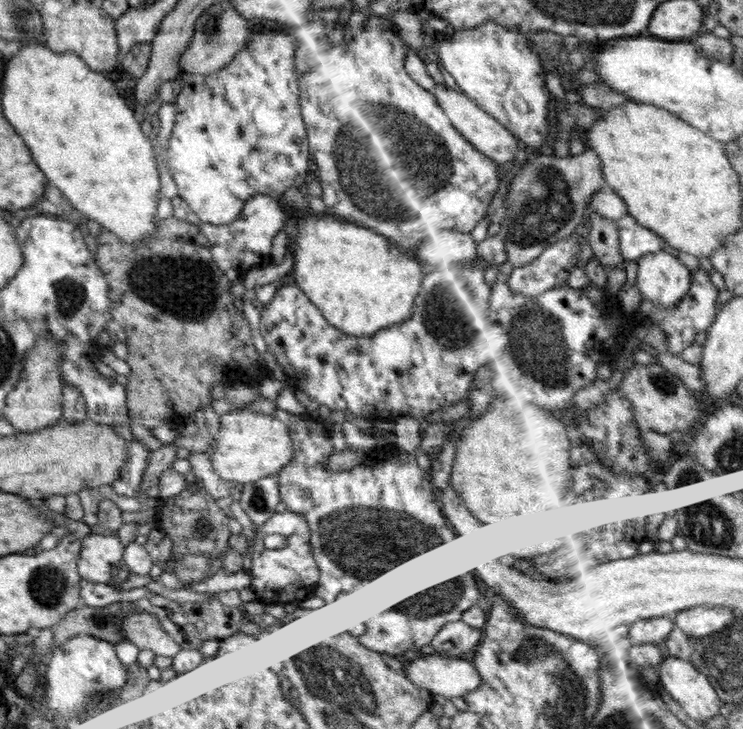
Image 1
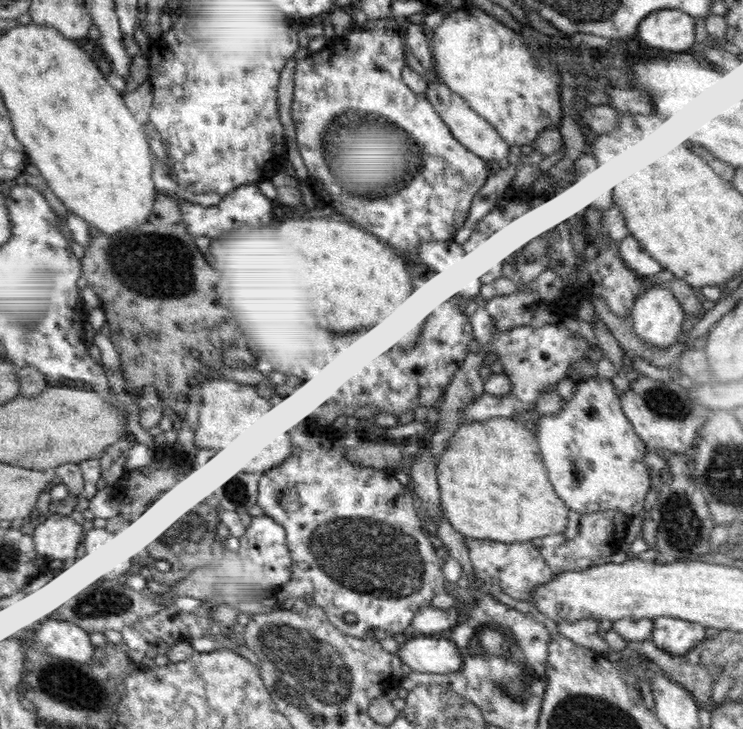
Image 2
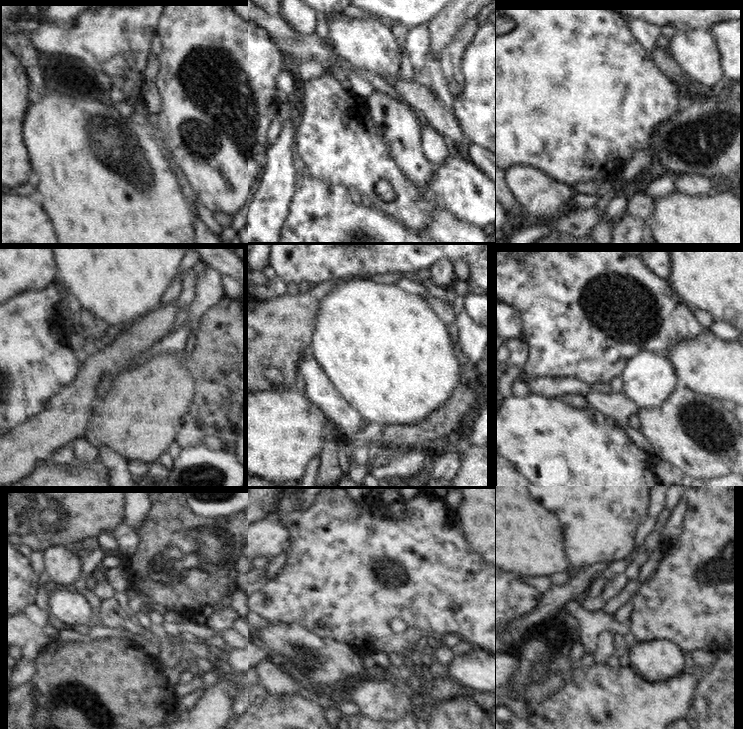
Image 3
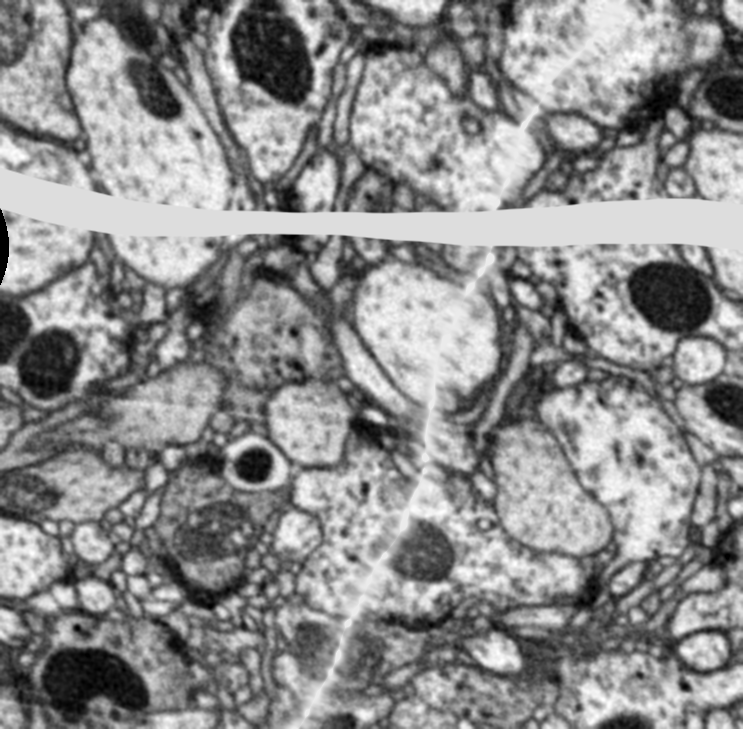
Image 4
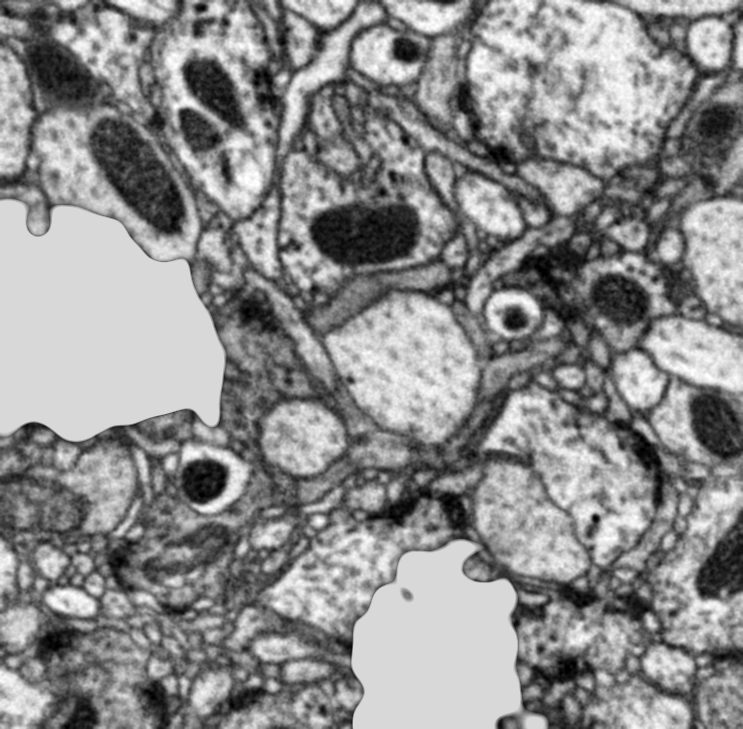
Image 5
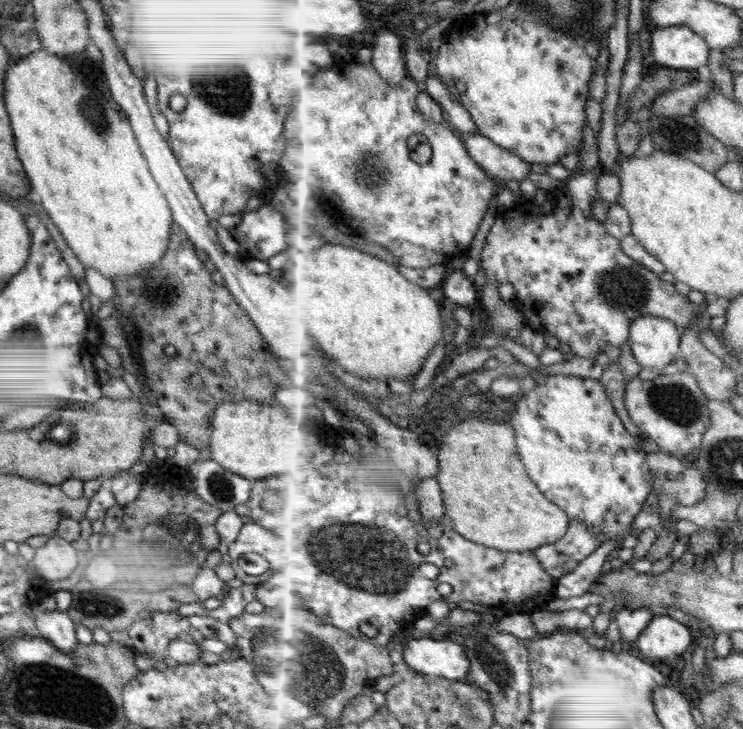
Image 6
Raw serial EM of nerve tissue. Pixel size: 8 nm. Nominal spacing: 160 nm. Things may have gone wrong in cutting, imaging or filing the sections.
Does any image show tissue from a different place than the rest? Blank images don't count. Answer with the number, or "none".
none

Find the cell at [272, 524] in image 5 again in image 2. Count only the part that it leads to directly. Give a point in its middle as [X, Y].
[268, 566]

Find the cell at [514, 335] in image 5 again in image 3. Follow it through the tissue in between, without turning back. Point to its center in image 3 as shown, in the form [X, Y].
[503, 319]

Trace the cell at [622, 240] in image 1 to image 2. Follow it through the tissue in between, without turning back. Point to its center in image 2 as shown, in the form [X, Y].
[633, 255]

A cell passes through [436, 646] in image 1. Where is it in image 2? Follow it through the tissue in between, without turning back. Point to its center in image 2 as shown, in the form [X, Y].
[429, 621]

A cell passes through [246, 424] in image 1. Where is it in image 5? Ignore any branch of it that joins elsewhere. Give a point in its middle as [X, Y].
[302, 437]

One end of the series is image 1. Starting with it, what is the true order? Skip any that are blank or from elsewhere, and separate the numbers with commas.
1, 2, 6, 4, 3, 5

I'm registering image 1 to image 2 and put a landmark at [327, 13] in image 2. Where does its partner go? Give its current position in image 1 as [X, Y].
[337, 12]

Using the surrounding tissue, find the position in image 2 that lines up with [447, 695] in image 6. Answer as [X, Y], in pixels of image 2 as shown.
[457, 695]

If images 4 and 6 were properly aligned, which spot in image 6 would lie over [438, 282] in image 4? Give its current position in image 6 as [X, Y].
[393, 280]

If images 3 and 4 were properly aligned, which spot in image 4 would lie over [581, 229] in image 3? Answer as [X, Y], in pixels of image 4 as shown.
[639, 178]

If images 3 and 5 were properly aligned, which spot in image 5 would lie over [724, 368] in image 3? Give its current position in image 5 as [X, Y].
[722, 360]

